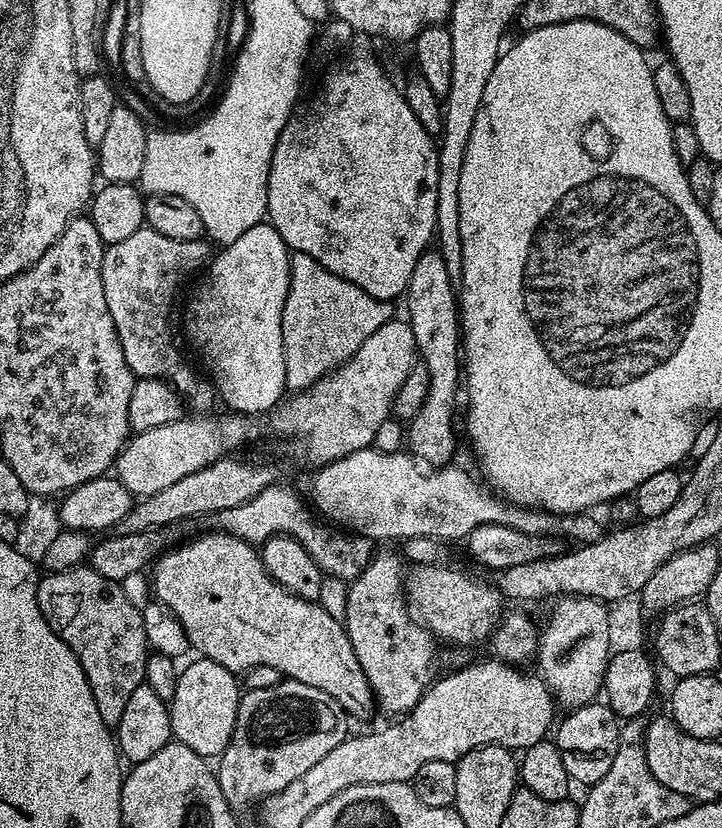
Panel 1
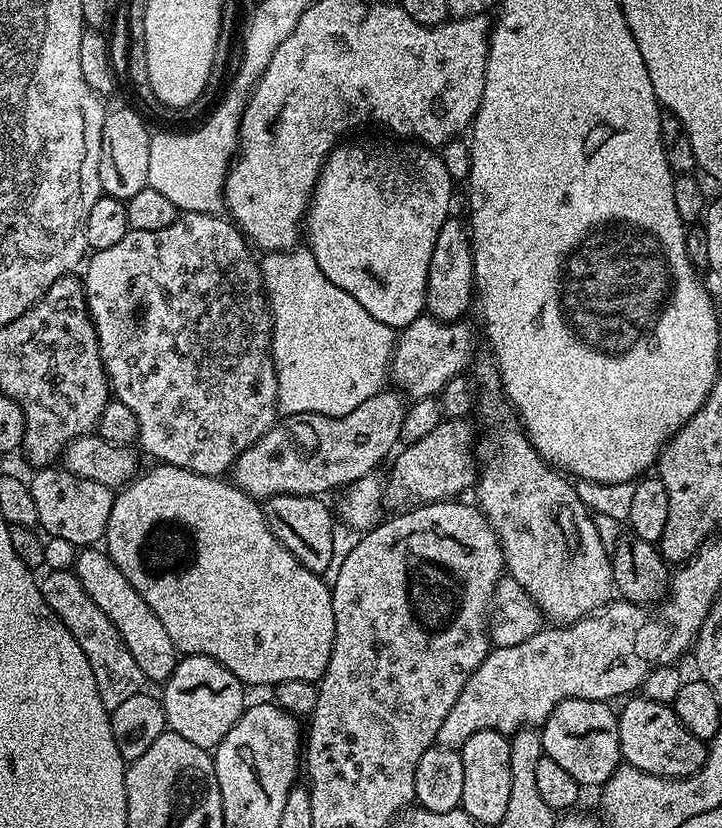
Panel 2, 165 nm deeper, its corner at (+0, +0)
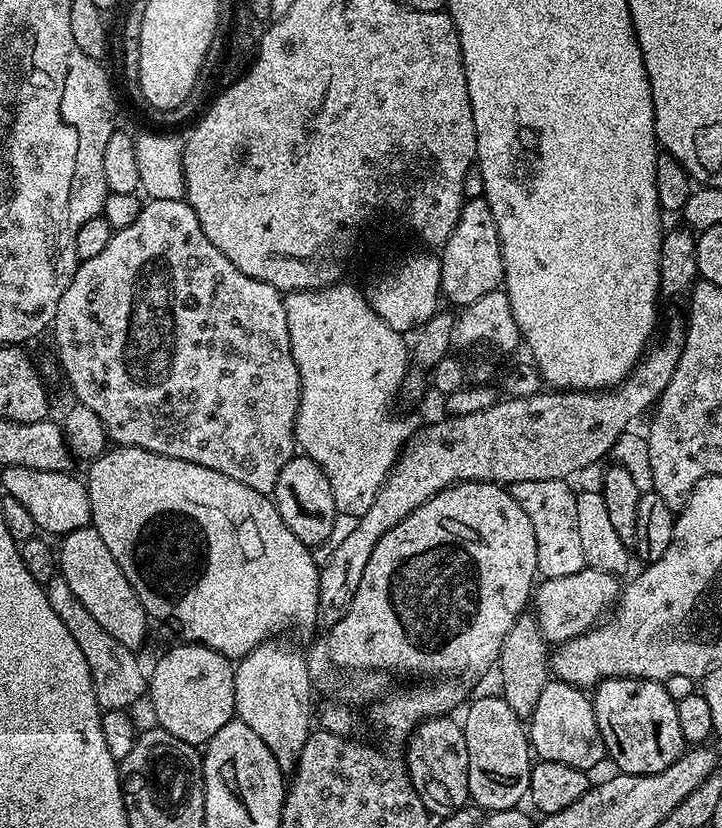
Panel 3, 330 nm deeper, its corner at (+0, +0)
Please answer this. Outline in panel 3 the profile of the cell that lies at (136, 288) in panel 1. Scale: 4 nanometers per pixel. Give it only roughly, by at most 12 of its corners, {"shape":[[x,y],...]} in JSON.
{"shape":[[149,199],[55,310],[113,445],[265,494],[284,296]]}

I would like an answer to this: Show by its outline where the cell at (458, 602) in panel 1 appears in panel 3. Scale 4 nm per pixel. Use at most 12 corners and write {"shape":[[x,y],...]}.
{"shape":[[587,566],[541,579],[534,615],[549,642],[581,636],[619,601],[621,581]]}

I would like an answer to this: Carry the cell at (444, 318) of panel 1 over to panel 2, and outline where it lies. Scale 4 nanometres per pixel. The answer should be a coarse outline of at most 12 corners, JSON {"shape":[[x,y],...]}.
{"shape":[[469,225],[438,230],[426,278],[427,315],[456,322],[473,307]]}

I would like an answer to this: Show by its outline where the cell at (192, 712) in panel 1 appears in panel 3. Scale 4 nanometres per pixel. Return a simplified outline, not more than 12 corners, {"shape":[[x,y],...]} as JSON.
{"shape":[[180,642],[150,668],[155,723],[207,745],[236,716],[233,661]]}

